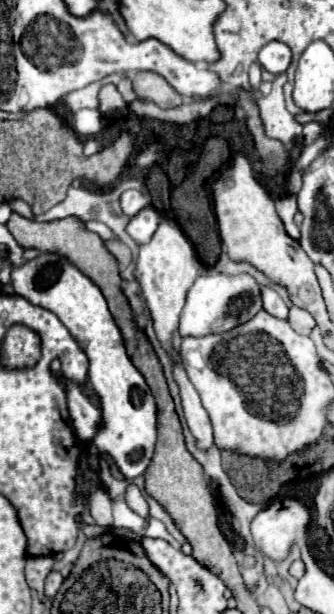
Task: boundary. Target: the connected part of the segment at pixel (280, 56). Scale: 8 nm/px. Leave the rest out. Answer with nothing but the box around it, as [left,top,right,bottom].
[258,41,292,75]

